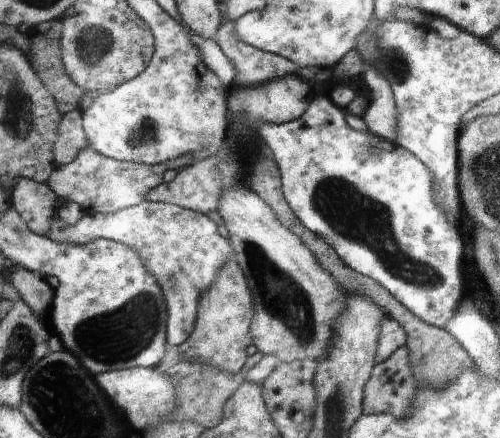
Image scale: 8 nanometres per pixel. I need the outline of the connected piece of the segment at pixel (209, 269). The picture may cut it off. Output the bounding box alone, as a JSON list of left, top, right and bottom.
[51,200,231,347]

